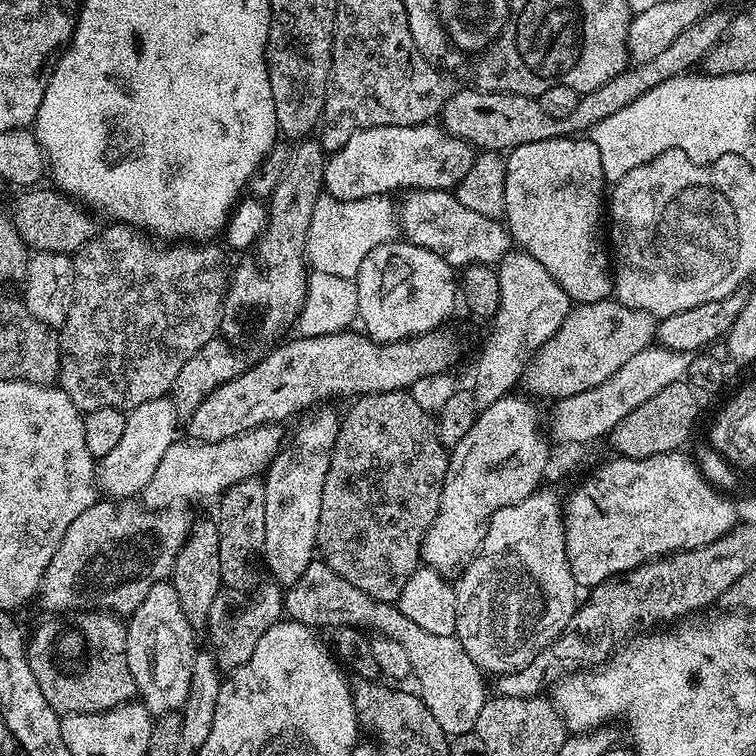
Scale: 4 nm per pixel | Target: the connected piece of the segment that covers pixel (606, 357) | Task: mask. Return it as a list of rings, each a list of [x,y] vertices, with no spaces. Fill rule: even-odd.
[[[615,298],[593,304],[575,305],[557,333],[528,361],[522,377],[523,387],[528,387],[527,391],[533,397],[541,396],[544,400],[555,402],[564,400],[567,396],[582,394],[582,390],[602,386],[602,382],[606,382],[615,372],[622,370],[629,358],[634,358],[634,354],[638,354],[656,340],[656,325],[657,321],[653,317],[640,310],[628,308]]]

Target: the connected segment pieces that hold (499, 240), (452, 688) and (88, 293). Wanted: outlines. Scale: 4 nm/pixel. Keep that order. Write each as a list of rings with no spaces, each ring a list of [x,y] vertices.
[[[421,188],[407,193],[404,201],[398,204],[398,228],[403,239],[414,246],[422,246],[441,256],[453,269],[463,270],[469,266],[496,266],[510,252],[514,241],[508,235],[507,227],[499,219],[483,217],[468,210],[458,202],[451,191],[443,188]]]
[[[319,558],[313,559],[312,564],[306,566],[298,582],[287,585],[284,592],[284,616],[313,630],[328,627],[358,628],[398,642],[410,658],[412,676],[416,680],[415,687],[420,699],[426,710],[434,714],[434,722],[442,726],[445,736],[451,738],[475,732],[478,714],[486,699],[486,678],[470,654],[462,650],[455,635],[443,636],[422,630],[422,626],[410,622],[410,618],[406,618],[406,614],[402,614],[395,603],[376,600],[370,594],[358,590],[358,586],[350,586],[346,578],[334,574],[334,570],[330,570],[330,566]]]
[[[111,223],[108,229],[101,231],[96,239],[91,240],[86,246],[82,246],[72,256],[72,287],[70,289],[70,299],[66,304],[66,311],[64,313],[64,322],[58,332],[58,339],[60,341],[60,374],[58,377],[58,386],[70,398],[70,402],[74,402],[74,406],[79,408],[81,413],[87,414],[94,410],[106,410],[107,408],[119,408],[121,410],[137,408],[142,406],[142,402],[150,402],[151,400],[163,397],[165,394],[171,393],[172,383],[178,378],[178,374],[182,370],[182,366],[186,366],[186,362],[190,362],[192,357],[198,349],[206,346],[206,342],[210,342],[217,335],[218,329],[222,324],[222,309],[224,306],[224,294],[228,291],[228,282],[230,279],[229,269],[224,269],[224,260],[220,257],[220,252],[215,248],[215,243],[212,242],[176,242],[171,246],[160,246],[164,248],[151,248],[147,244],[147,239],[139,240],[135,231],[129,230],[125,225],[118,223]]]

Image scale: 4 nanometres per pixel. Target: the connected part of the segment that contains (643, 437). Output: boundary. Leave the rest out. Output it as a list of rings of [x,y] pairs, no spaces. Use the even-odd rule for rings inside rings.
[[[687,381],[670,383],[665,389],[648,398],[642,406],[631,411],[622,418],[618,426],[609,433],[610,442],[617,455],[623,459],[641,460],[644,457],[654,457],[658,454],[679,451],[689,438],[698,418],[697,393],[689,387]]]

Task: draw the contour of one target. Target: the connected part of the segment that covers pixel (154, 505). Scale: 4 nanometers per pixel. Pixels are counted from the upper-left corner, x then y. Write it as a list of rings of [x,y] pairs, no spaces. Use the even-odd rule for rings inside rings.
[[[279,423],[260,424],[257,428],[251,428],[237,436],[222,438],[222,442],[200,442],[191,438],[177,439],[170,446],[170,450],[166,450],[166,454],[162,454],[162,462],[158,462],[158,470],[154,470],[150,482],[146,482],[146,486],[140,491],[139,503],[149,510],[180,508],[188,506],[184,504],[194,503],[195,500],[208,500],[211,496],[219,497],[230,486],[234,486],[242,480],[257,477],[267,469],[272,459],[281,450],[280,428]]]

